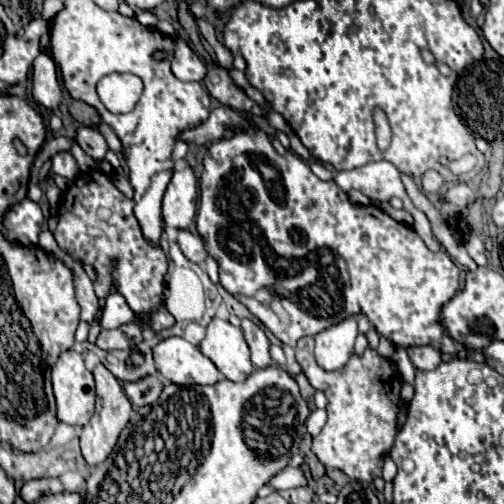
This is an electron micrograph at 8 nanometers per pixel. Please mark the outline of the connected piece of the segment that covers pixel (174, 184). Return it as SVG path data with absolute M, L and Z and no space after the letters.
M190 167L176 169L162 199L162 217L168 227L188 229L196 217L196 177Z

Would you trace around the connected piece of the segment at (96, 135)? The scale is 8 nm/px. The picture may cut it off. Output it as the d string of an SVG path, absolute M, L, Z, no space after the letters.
M78 127L76 129L76 143L94 159L94 161L104 161L108 150L106 139L102 133L94 127Z

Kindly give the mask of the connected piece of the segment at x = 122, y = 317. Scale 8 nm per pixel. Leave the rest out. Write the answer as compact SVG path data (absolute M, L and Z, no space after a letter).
M112 291L106 297L106 307L102 313L102 327L104 329L116 329L124 323L130 323L132 319L136 319L136 315L132 313L132 309L124 301L124 297L118 295L116 291Z

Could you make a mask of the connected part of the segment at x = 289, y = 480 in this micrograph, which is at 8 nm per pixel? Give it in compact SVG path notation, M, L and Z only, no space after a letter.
M284 467L280 473L276 473L268 481L268 485L272 485L276 491L280 491L280 489L292 489L292 487L302 487L302 485L306 485L306 477L296 467Z

